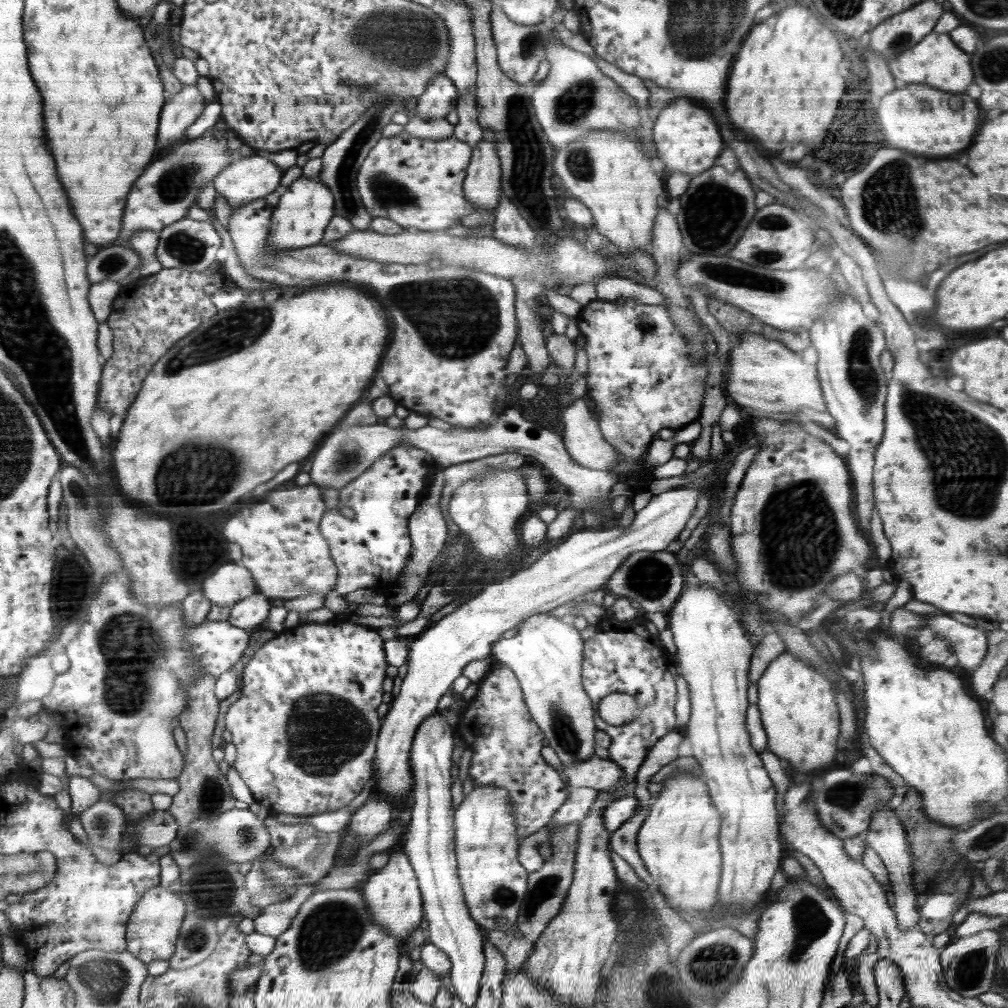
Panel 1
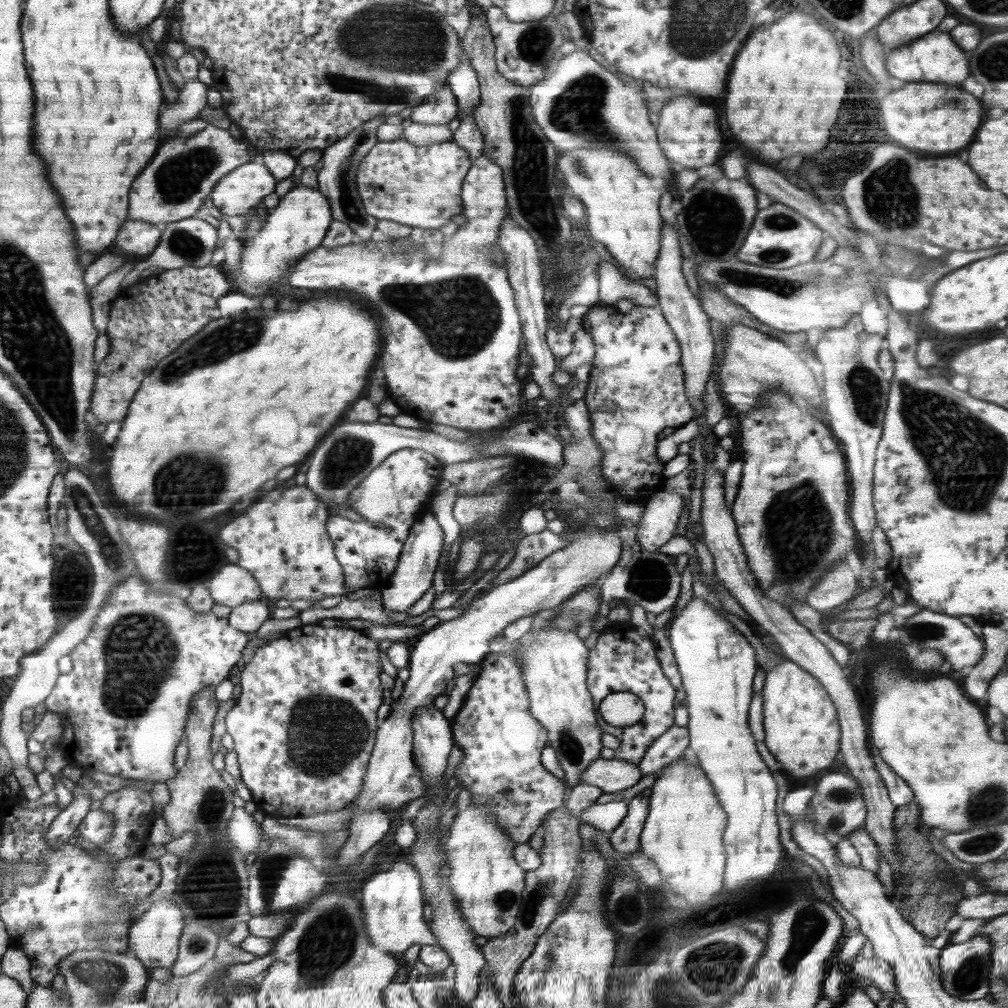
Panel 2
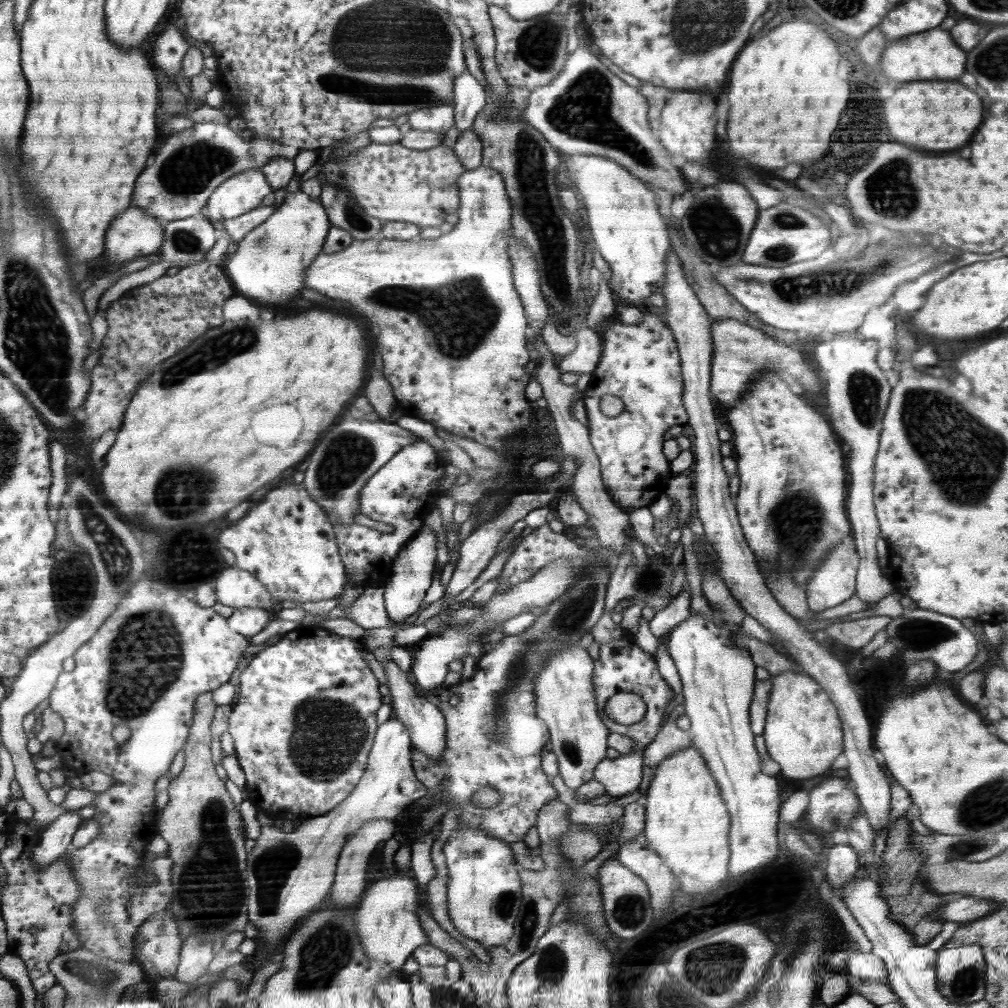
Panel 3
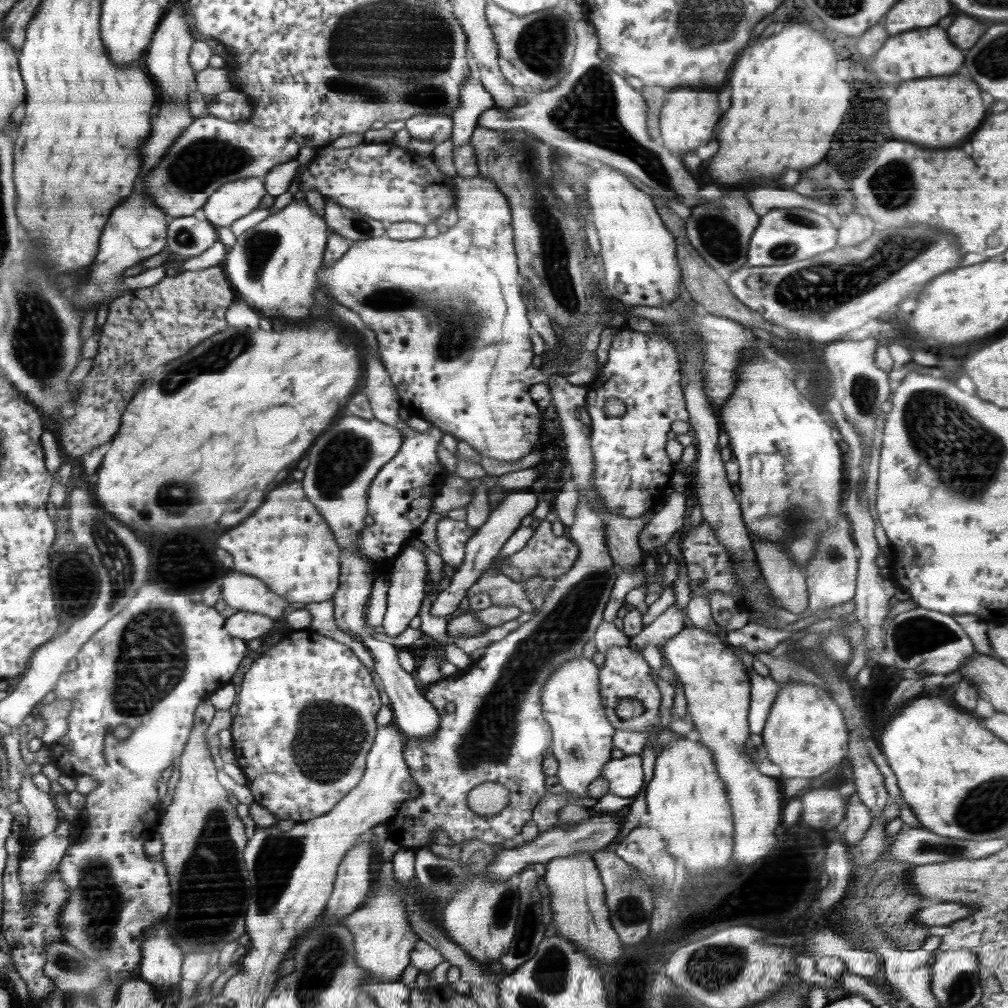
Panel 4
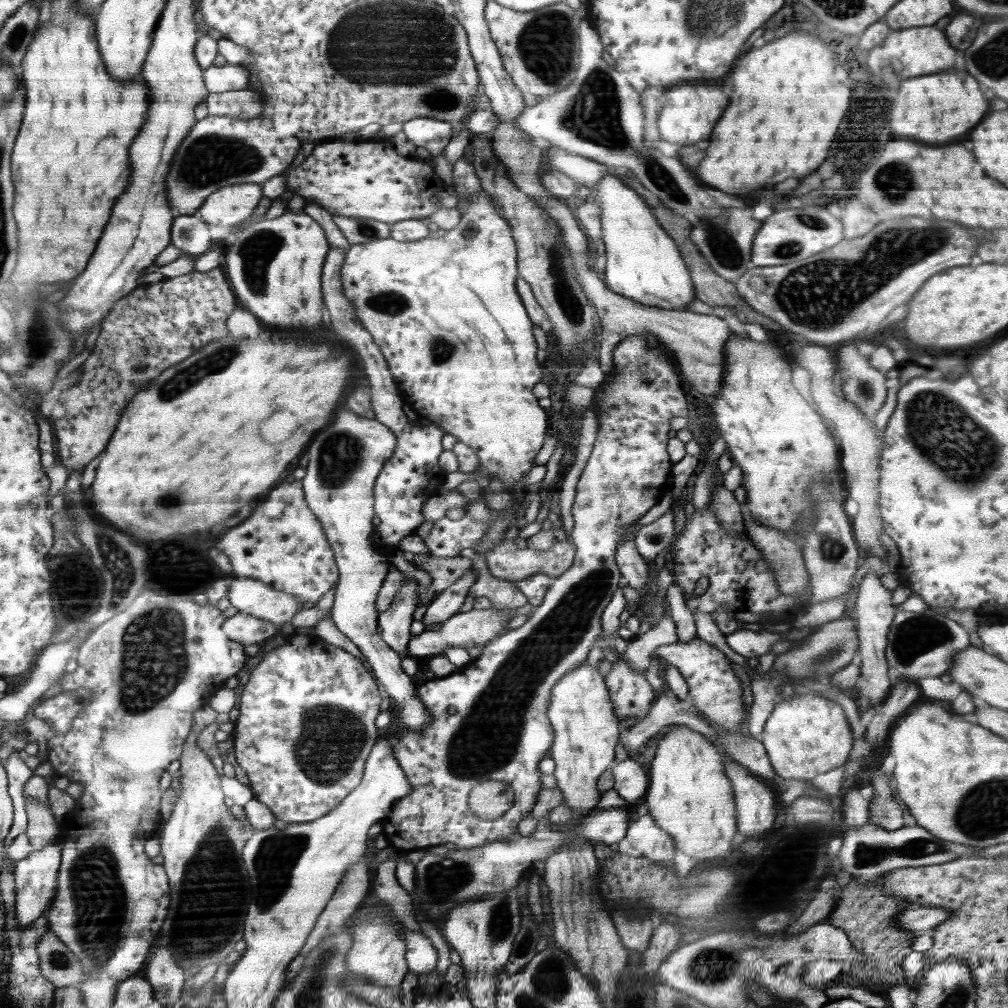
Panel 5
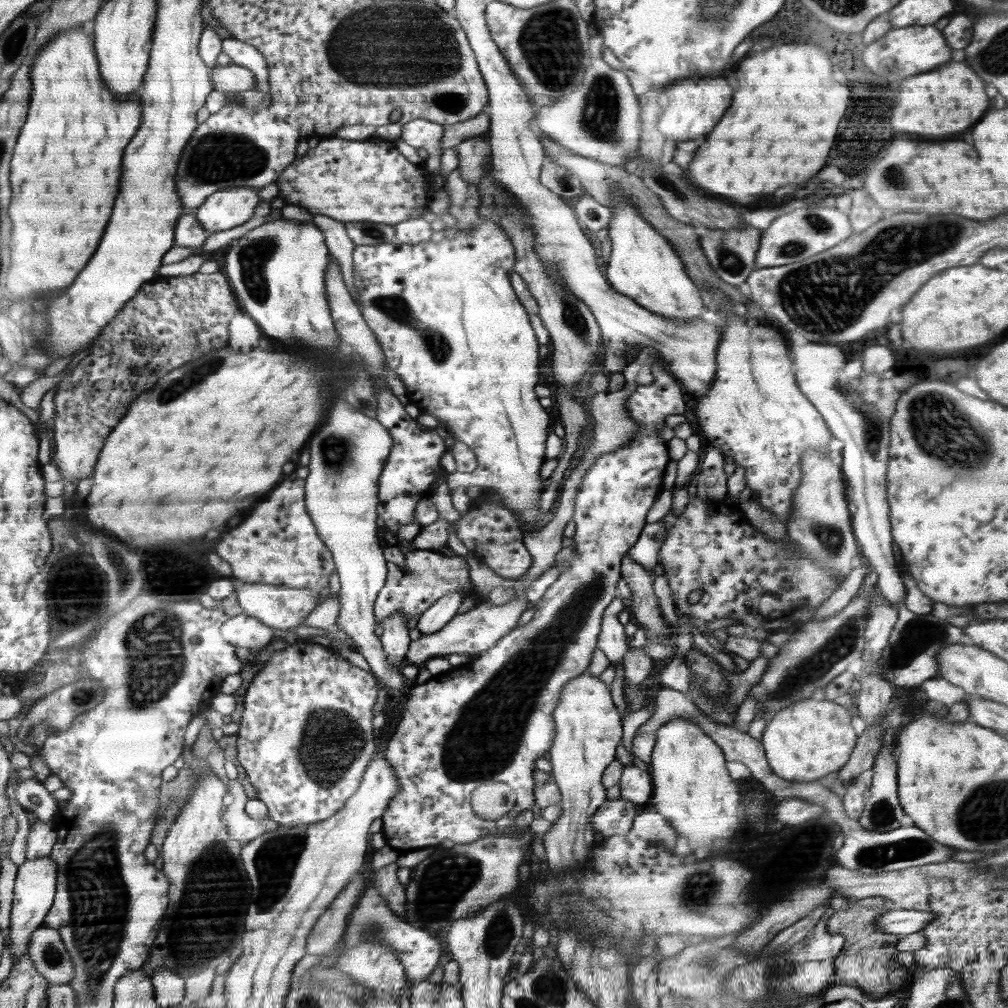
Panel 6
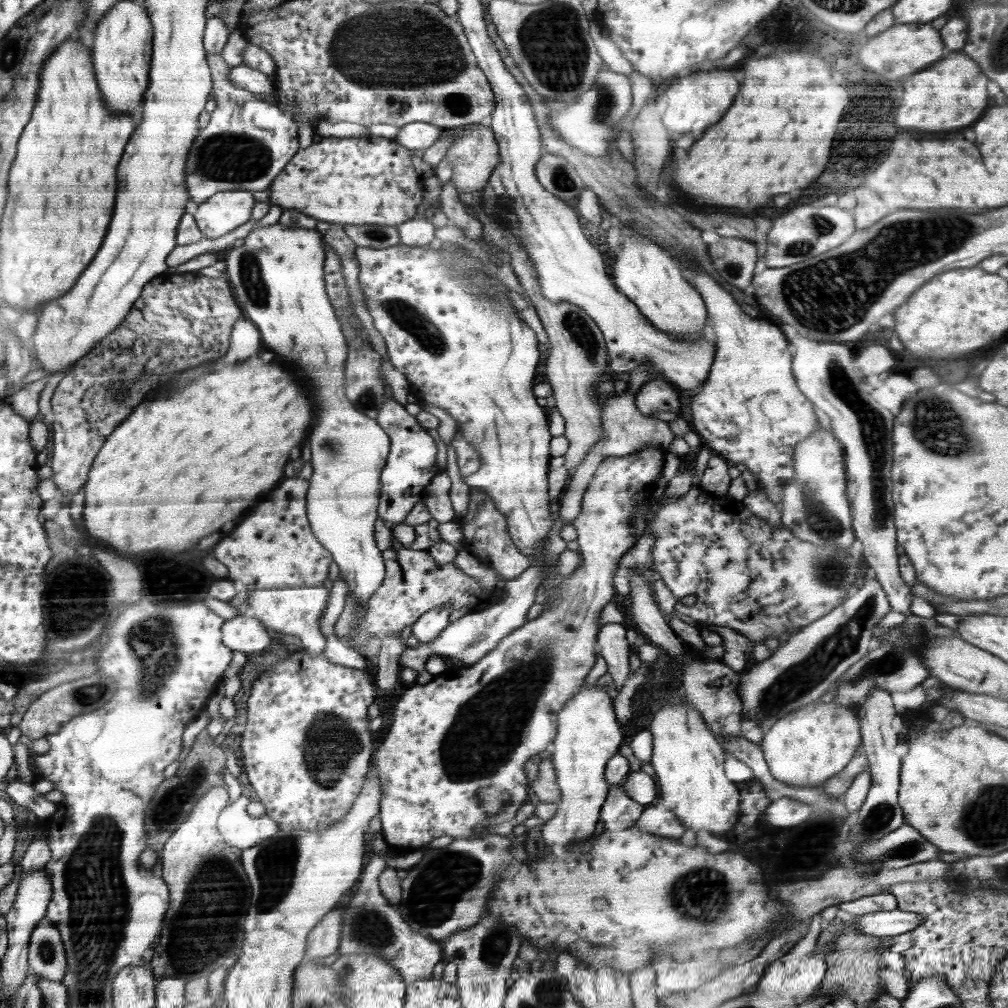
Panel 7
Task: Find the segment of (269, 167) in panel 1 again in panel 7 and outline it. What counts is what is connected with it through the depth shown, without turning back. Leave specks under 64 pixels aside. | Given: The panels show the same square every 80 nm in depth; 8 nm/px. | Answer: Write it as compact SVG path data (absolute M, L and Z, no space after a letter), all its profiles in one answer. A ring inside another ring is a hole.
M251 191L220 192L209 201L202 202L193 217L202 235L214 240L246 224L252 216L250 212L254 204L256 200Z

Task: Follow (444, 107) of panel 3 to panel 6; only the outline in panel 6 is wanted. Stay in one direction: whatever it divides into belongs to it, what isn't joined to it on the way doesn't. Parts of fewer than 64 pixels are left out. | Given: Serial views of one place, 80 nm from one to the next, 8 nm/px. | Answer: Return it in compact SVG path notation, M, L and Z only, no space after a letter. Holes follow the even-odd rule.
M415 119L402 127L401 139L414 148L424 148L429 154L427 168L434 175L439 174L441 161L441 138L445 126L426 119Z

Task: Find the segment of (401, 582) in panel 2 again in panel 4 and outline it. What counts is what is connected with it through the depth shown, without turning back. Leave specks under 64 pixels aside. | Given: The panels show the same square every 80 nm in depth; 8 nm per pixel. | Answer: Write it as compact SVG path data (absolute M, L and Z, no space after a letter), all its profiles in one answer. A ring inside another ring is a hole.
M413 547L404 548L402 552L394 558L388 573L389 592L387 593L387 609L382 621L382 628L386 636L397 637L402 634L408 623L414 616L418 615L422 600L424 600L424 587L426 586L426 576L428 567L426 557L422 551Z

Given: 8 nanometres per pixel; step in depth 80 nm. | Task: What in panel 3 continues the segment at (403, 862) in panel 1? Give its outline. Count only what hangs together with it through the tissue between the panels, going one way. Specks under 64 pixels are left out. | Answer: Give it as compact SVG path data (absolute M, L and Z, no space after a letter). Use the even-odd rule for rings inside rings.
M412 872L394 873L388 878L370 881L363 896L355 906L356 922L359 923L359 935L362 945L366 947L370 959L376 962L387 962L392 970L400 970L406 959L413 954L419 946L428 945L429 940L420 927L417 907L416 882Z

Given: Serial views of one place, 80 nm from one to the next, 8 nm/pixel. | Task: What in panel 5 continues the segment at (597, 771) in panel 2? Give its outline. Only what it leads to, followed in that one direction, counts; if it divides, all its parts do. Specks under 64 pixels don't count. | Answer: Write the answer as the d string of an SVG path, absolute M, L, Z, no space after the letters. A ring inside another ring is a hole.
M630 757L610 765L610 771L613 772L615 778L615 785L612 788L629 805L636 803L636 800L640 800L646 794L648 776L646 776L644 769Z

